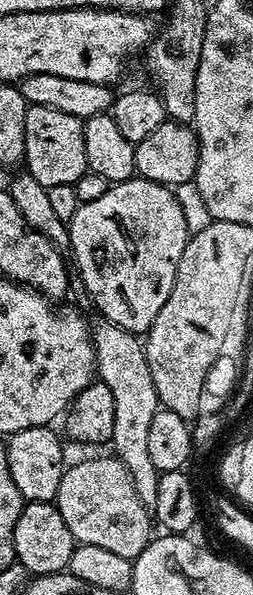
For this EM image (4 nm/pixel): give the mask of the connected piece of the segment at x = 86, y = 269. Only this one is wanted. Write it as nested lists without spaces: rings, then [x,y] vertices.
[[[141,177],[119,181],[109,186],[101,198],[83,202],[67,222],[67,227],[75,272],[76,269],[80,272],[80,281],[92,296],[99,316],[131,333],[147,334],[154,319],[158,319],[158,311],[162,311],[162,303],[170,299],[178,271],[178,259],[182,259],[182,251],[190,236],[175,192],[169,186]]]

